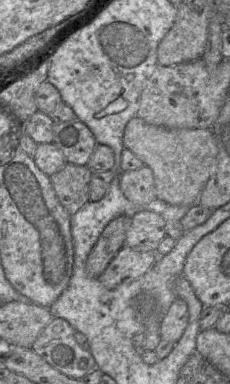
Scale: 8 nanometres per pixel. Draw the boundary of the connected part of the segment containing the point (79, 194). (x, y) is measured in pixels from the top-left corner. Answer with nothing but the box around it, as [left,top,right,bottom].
[50,163,92,215]

